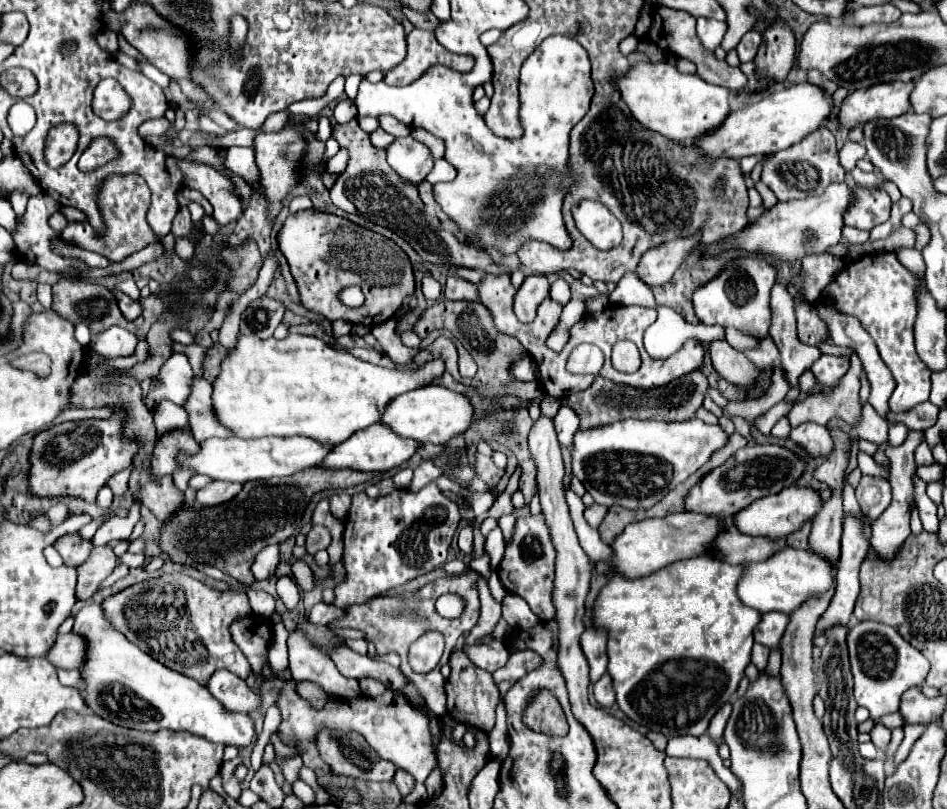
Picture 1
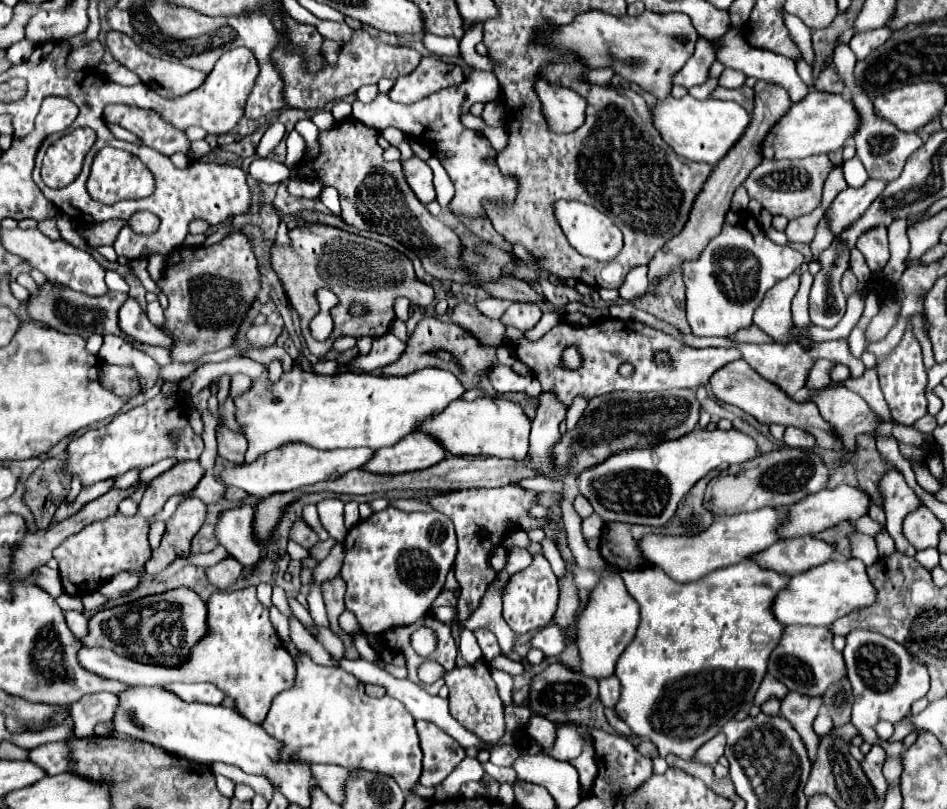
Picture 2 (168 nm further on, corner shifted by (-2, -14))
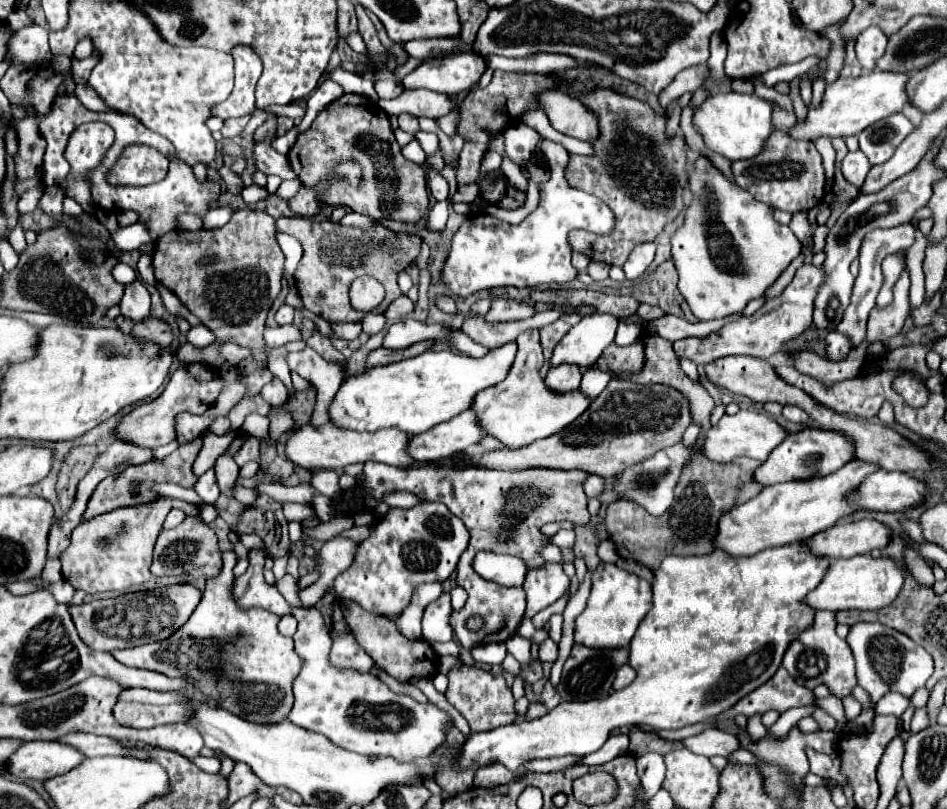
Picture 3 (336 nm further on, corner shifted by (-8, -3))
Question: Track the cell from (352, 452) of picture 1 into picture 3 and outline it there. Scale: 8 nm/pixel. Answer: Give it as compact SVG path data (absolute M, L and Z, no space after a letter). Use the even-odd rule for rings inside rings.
M469 409L467 413L415 435L409 441L409 455L419 463L435 461L463 453L467 447L477 445L485 435L485 429L481 429L481 423L477 421L477 413Z

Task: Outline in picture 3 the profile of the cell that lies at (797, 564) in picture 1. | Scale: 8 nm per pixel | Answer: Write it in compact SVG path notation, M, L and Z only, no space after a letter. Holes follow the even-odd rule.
M855 555L849 559L833 559L823 577L821 585L813 593L805 597L805 601L815 609L883 609L895 601L905 581L905 569L899 567L893 557L871 557L871 555Z

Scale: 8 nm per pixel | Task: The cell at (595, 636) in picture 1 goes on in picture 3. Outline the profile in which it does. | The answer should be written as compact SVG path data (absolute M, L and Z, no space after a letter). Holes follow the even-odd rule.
M599 563L593 571L593 587L587 607L575 619L575 643L587 647L625 647L651 607L653 599L649 581L623 571L613 563Z

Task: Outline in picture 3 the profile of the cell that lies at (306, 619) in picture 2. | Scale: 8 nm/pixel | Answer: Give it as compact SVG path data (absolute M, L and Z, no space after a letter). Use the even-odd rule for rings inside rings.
M285 575L283 579L279 579L279 581L275 583L275 587L277 587L279 593L285 597L285 601L289 601L289 605L295 605L295 607L301 605L301 601L299 601L299 597L297 597L297 593L299 593L299 589L297 589L297 579L293 579L291 575Z

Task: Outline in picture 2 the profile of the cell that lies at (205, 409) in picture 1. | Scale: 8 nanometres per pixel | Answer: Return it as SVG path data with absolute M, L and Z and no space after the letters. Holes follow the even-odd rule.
M217 426L217 454L227 458L233 464L241 464L243 456L247 450L247 440L237 434L231 432L227 426Z

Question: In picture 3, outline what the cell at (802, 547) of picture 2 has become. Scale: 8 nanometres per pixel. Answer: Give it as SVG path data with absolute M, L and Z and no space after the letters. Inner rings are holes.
M861 519L853 523L841 523L827 531L817 533L809 541L809 549L819 557L855 557L871 553L873 549L883 551L891 541L891 529L875 519Z

